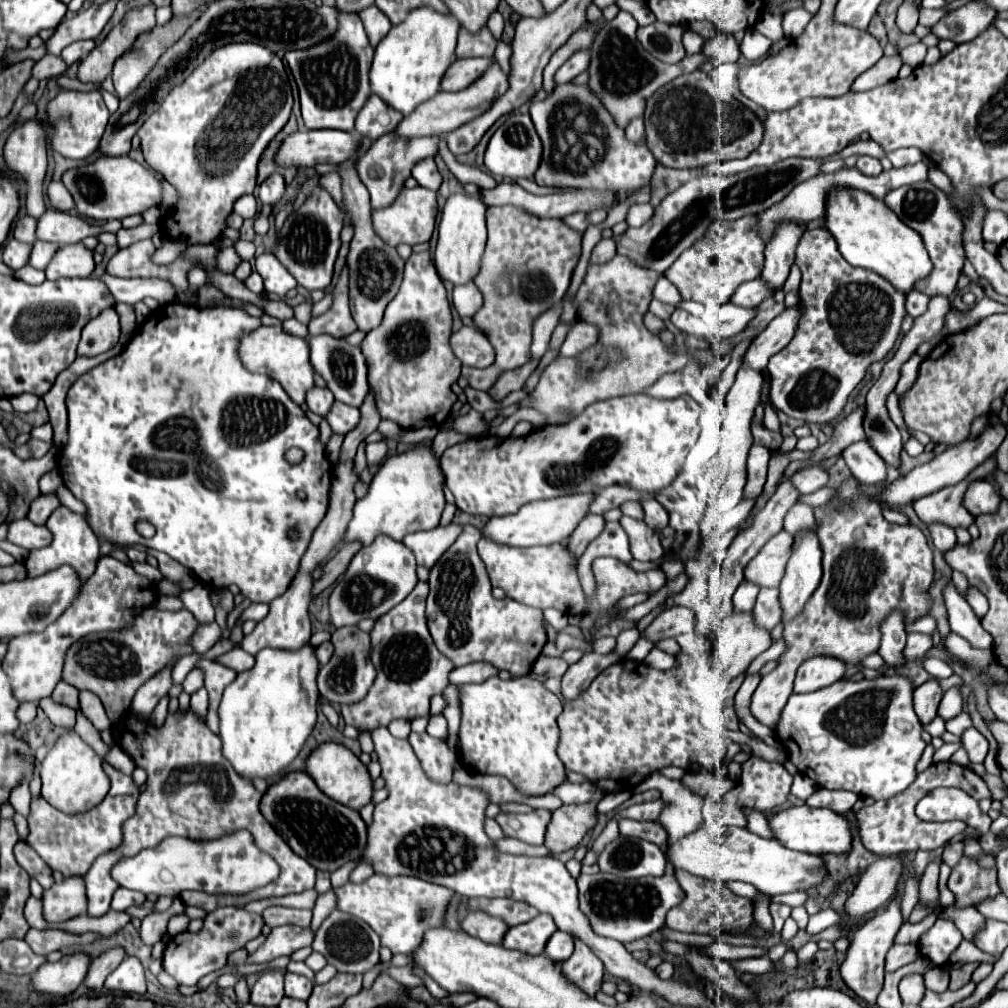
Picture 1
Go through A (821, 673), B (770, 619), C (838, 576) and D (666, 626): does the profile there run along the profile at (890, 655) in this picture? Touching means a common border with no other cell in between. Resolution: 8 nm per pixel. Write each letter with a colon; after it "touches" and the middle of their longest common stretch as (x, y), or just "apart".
A: apart
B: apart
C: touches (885, 617)
D: apart

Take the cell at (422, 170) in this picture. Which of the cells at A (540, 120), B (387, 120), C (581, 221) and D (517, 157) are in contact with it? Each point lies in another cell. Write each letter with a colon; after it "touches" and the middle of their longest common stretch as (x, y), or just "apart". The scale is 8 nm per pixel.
A: apart
B: apart
C: apart
D: apart

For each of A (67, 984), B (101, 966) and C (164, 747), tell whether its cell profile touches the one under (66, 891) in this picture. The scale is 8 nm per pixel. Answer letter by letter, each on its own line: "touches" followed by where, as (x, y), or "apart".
A: apart
B: apart
C: touches (85, 894)

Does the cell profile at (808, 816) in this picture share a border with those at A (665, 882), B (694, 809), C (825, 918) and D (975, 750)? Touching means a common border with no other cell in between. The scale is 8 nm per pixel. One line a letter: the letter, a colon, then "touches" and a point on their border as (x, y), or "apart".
A: apart
B: apart
C: apart
D: apart

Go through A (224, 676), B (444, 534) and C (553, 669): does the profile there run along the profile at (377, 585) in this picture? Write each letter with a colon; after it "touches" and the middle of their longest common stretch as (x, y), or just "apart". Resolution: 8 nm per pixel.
A: apart
B: touches (411, 550)
C: apart

